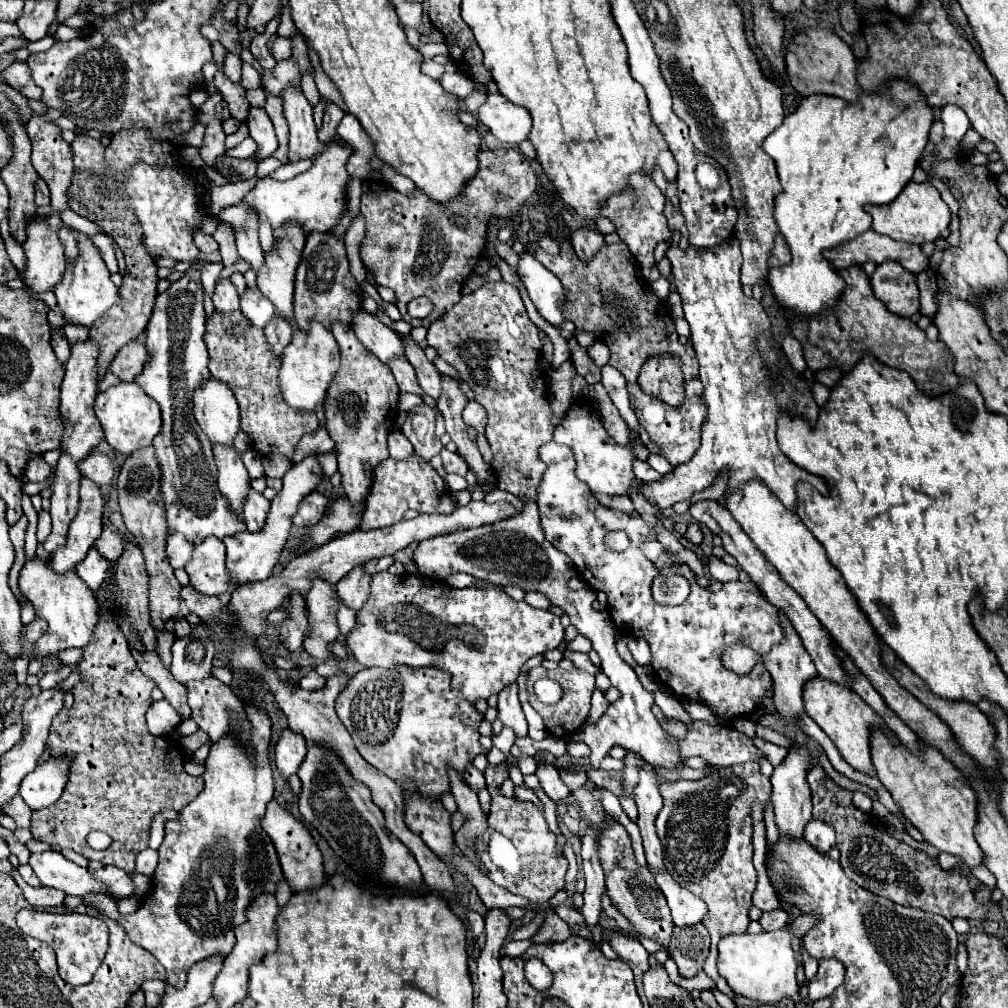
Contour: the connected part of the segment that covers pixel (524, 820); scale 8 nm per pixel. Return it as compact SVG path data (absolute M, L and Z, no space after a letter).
M488 766L484 770L486 790L492 796L492 808L488 814L488 830L476 840L476 856L486 870L486 876L518 896L532 900L534 904L542 904L546 912L544 926L532 938L532 942L556 942L568 940L572 936L570 926L560 920L554 910L548 910L548 900L564 888L564 876L568 862L564 856L556 854L556 836L548 830L544 822L544 814L532 802L520 802L516 798L506 798L500 794L502 782L508 778L508 766Z

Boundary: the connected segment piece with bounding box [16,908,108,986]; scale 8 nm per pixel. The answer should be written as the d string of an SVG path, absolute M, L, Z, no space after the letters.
M24 908L16 914L16 922L24 934L28 934L36 940L42 940L54 948L54 952L58 956L60 976L72 986L80 986L80 984L86 984L88 980L92 980L96 968L104 960L104 954L108 948L108 928L96 916L78 914L78 912L52 914L52 912L38 912L32 908Z

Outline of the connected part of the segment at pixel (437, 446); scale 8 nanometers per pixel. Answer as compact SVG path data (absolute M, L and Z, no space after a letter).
M423 405L418 406L408 414L406 422L402 424L402 434L412 442L416 454L420 456L420 460L430 460L432 456L440 454L442 450L442 442L440 438L436 438L436 412L433 408Z

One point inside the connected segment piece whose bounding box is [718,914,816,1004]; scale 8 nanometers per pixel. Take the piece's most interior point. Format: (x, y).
(762, 967)

